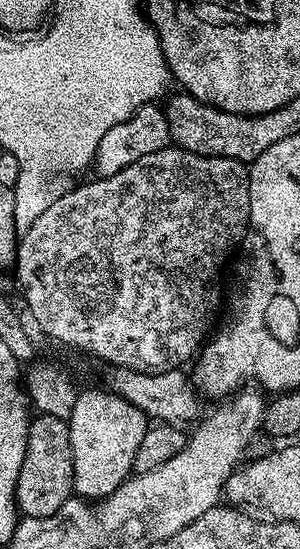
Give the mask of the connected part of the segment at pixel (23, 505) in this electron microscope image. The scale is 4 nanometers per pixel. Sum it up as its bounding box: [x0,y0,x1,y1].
[16,413,74,517]

